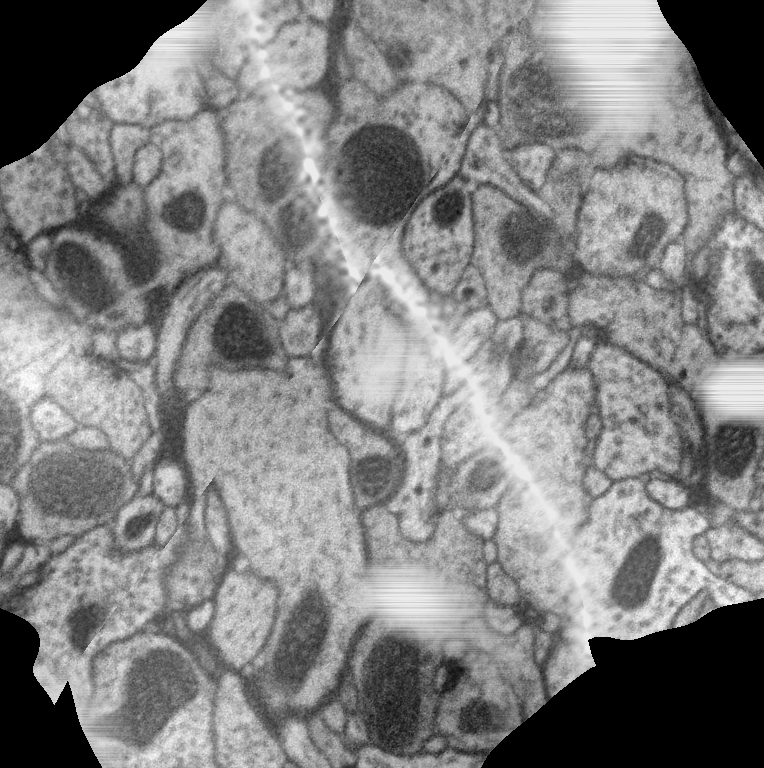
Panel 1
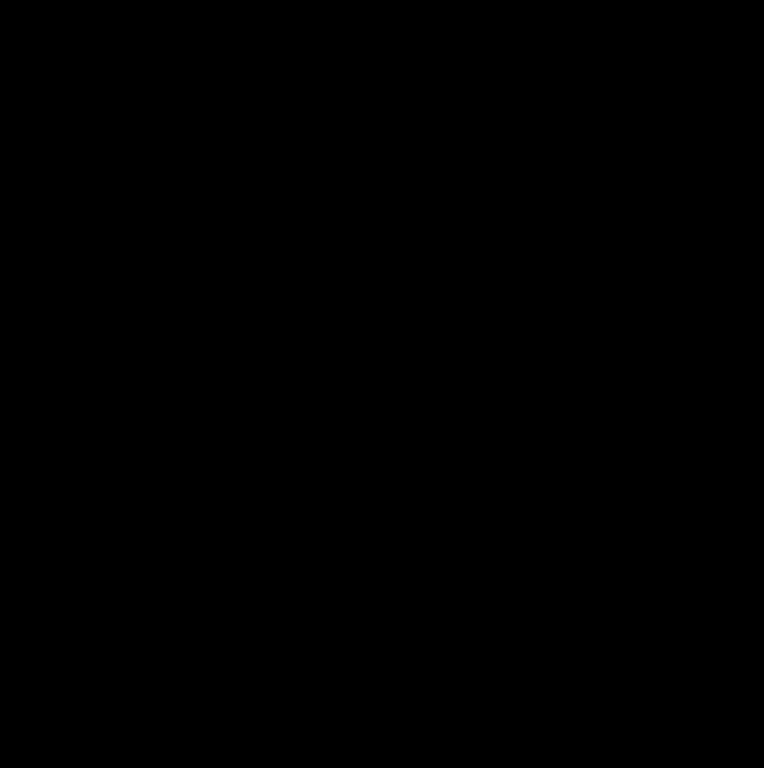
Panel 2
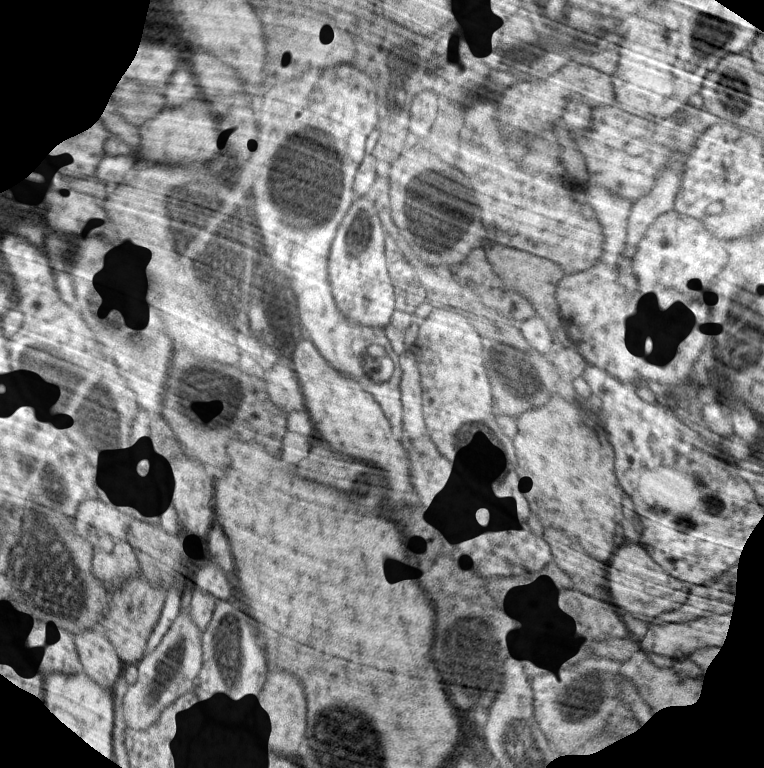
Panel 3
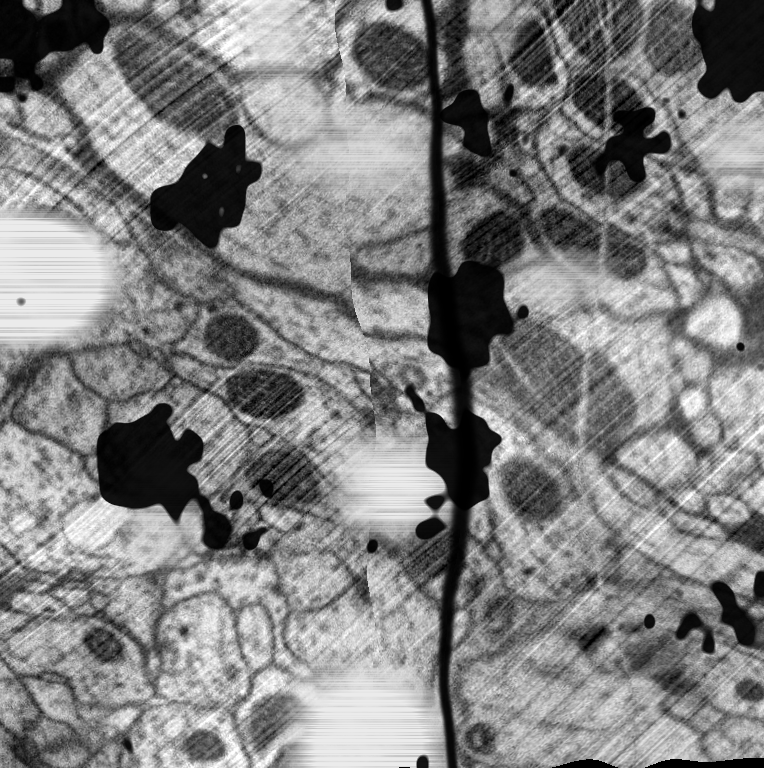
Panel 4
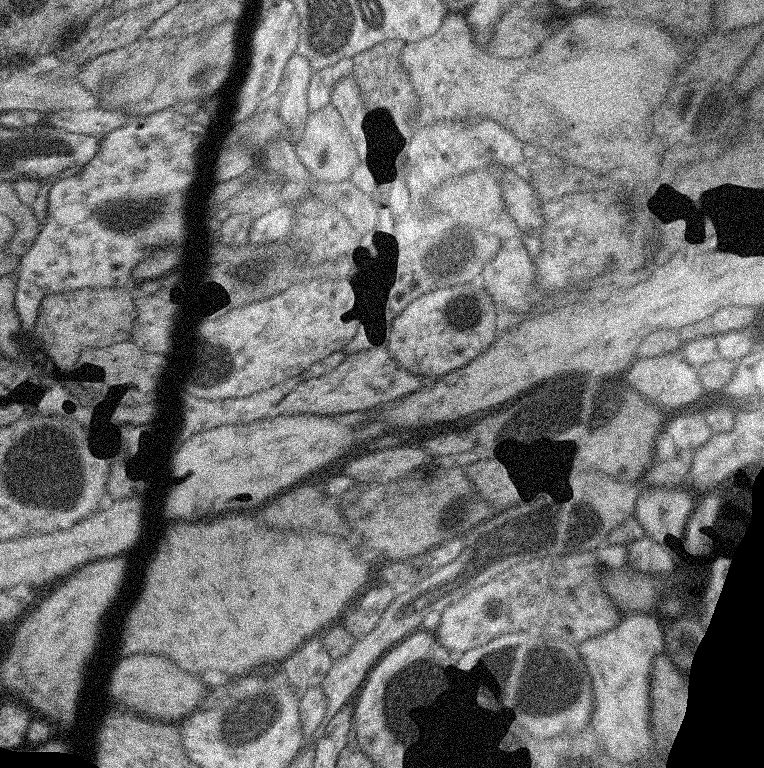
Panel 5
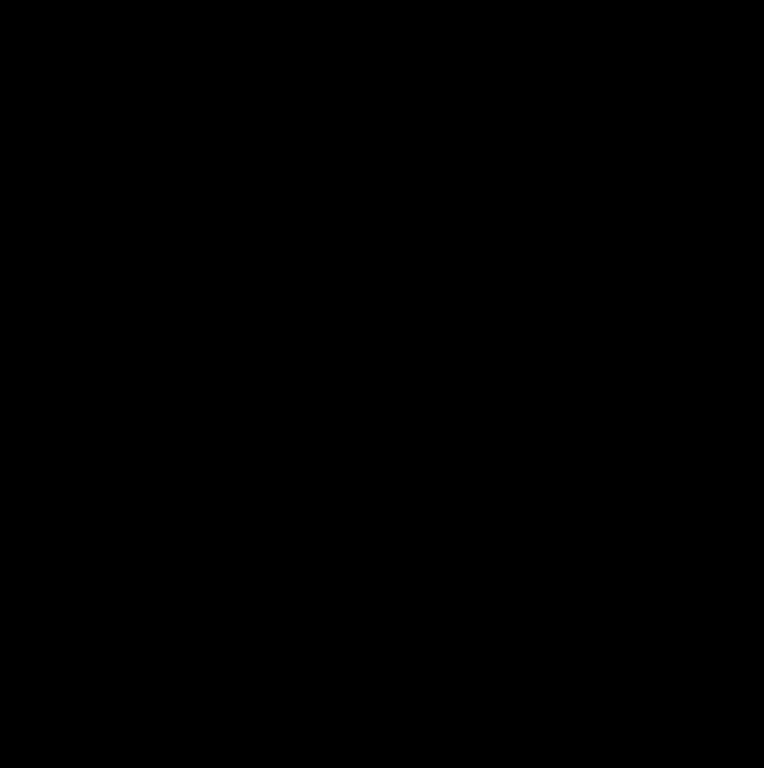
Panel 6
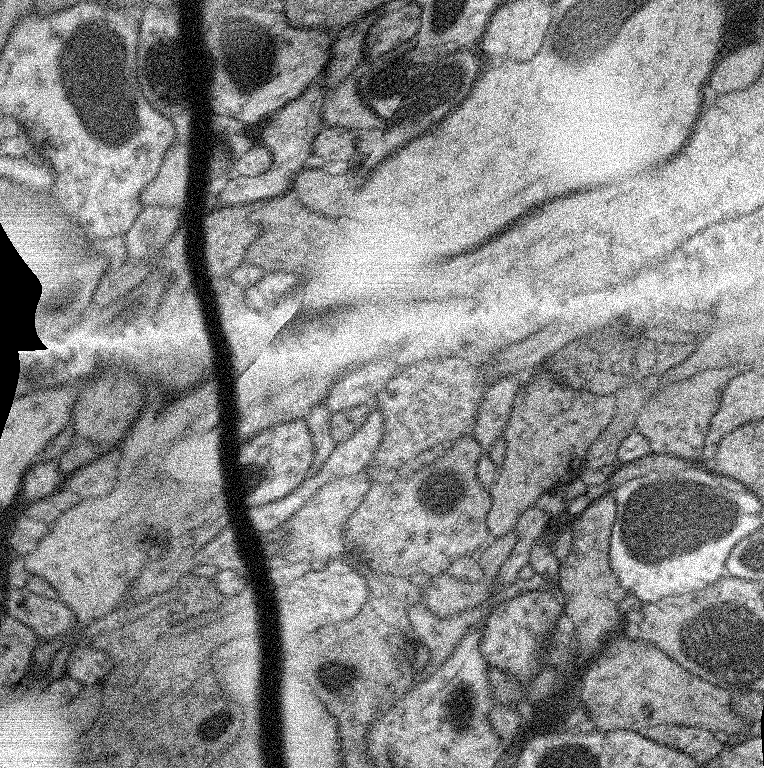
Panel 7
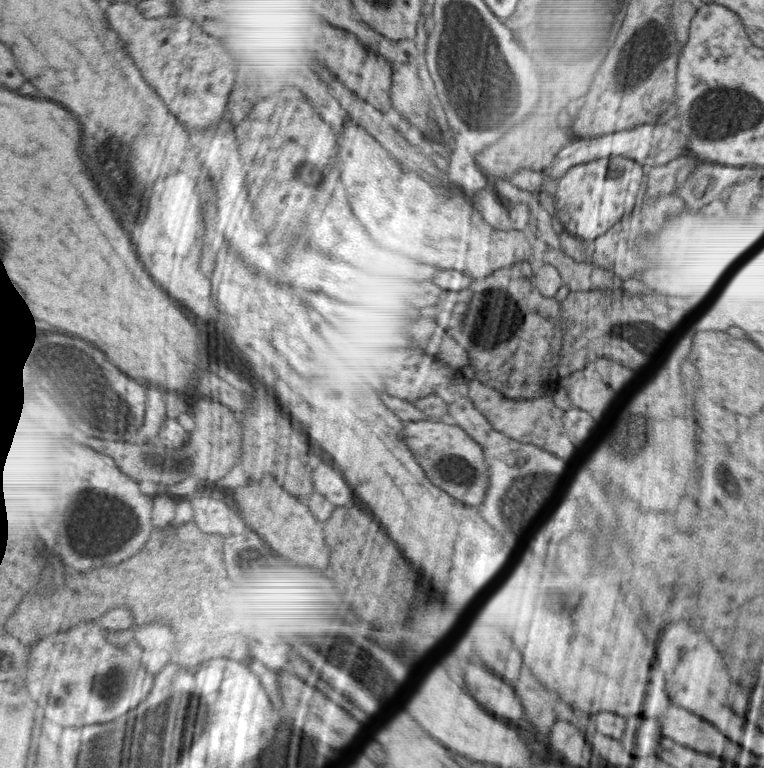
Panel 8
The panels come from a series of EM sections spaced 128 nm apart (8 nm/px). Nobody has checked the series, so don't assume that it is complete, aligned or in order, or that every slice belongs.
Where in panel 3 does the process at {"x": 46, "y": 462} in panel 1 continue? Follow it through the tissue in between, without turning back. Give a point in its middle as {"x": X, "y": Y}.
{"x": 132, "y": 617}

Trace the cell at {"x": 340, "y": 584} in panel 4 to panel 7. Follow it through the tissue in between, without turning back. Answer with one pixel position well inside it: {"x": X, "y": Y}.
{"x": 447, "y": 598}

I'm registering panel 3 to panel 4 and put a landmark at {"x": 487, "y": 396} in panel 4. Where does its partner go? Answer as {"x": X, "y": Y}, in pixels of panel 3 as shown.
{"x": 283, "y": 281}

